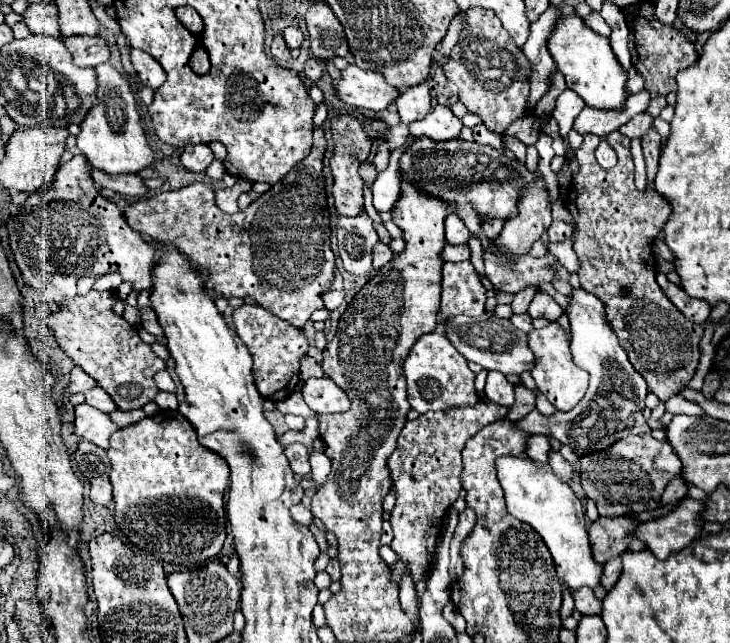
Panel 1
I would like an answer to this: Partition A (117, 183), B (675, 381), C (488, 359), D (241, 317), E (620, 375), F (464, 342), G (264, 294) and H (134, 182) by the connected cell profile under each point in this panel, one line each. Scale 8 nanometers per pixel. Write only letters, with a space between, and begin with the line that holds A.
A H
B
C F
D
E
G

